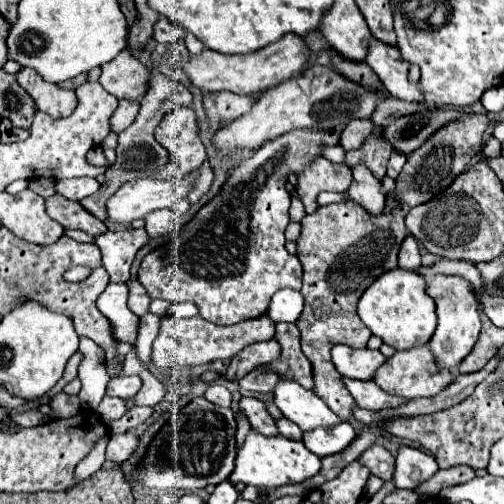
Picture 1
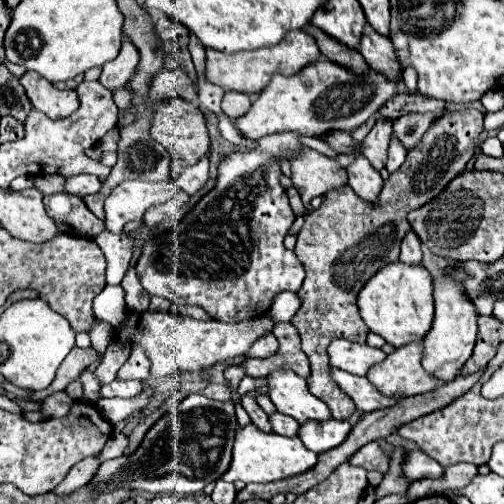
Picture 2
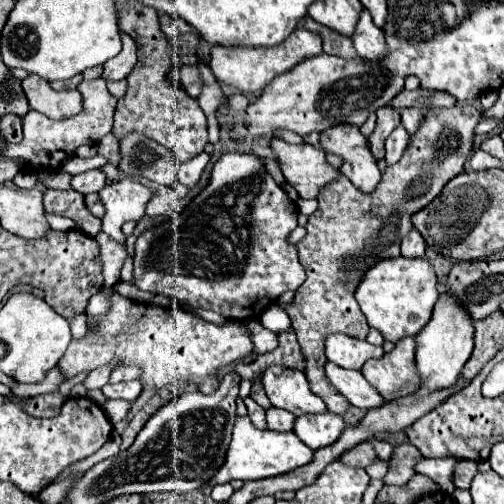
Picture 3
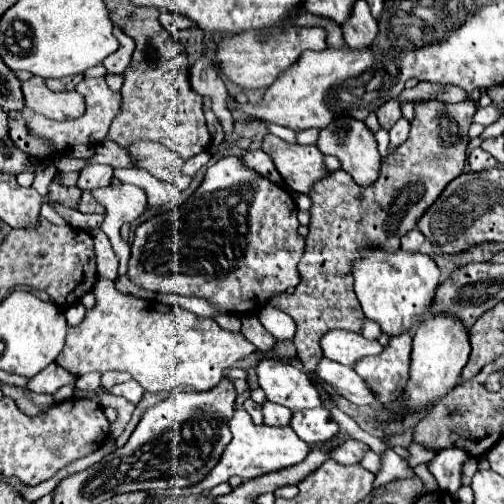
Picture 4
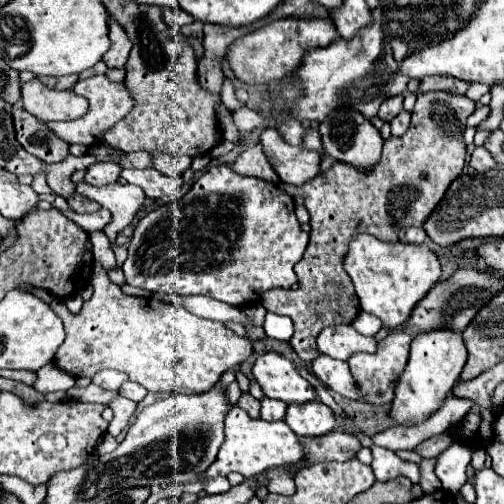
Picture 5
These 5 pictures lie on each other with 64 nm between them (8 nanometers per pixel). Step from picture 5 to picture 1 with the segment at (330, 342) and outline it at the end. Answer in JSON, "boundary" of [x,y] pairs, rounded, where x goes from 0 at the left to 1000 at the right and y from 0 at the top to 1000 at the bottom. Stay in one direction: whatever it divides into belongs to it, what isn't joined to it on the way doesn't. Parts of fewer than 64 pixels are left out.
{"boundary":[[[671,683],[671,690],[659,694],[659,718],[683,750],[738,754],[746,734],[766,718],[766,706],[754,694],[734,694],[734,690],[706,694]]]}

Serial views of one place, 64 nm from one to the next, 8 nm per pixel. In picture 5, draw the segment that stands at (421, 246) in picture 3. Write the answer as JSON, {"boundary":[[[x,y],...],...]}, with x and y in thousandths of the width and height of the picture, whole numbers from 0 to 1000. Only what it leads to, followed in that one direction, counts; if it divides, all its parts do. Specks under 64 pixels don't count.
{"boundary":[[[802,452],[802,460],[794,460],[794,476],[802,484],[837,484],[845,476],[841,456],[837,452]]]}

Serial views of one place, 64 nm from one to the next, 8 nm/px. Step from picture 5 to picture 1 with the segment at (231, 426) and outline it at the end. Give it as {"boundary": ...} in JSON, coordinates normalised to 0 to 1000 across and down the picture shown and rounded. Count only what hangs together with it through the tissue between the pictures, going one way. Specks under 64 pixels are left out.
{"boundary":[[[496,853],[484,885],[468,901],[468,929],[452,952],[460,960],[484,956],[484,960],[520,964],[520,968],[552,968],[552,964],[567,964],[567,960],[599,960],[603,952],[627,944],[627,937],[635,937],[635,925],[639,925],[635,909],[627,901],[611,897],[603,877],[571,873],[563,865],[528,869],[528,865],[516,865],[512,857]]]}

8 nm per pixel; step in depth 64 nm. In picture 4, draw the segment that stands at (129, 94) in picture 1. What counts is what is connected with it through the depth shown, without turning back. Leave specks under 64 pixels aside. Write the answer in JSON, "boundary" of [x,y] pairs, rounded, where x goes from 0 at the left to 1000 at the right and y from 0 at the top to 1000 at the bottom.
{"boundary":[[[226,56],[230,75],[238,83],[238,95],[230,107],[214,111],[206,119],[206,131],[214,139],[214,147],[246,147],[246,139],[258,131],[262,123],[262,103],[266,103],[266,79],[258,71],[250,71],[246,63],[238,63],[238,56]]]}

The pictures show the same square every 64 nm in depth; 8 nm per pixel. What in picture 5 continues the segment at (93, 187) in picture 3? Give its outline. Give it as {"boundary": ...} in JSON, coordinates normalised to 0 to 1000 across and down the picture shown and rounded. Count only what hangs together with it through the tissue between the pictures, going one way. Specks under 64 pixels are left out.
{"boundary":[[[194,321],[194,325],[175,329],[167,361],[183,369],[210,369],[210,365],[230,361],[230,353],[238,349],[238,337],[242,333],[226,321]]]}

